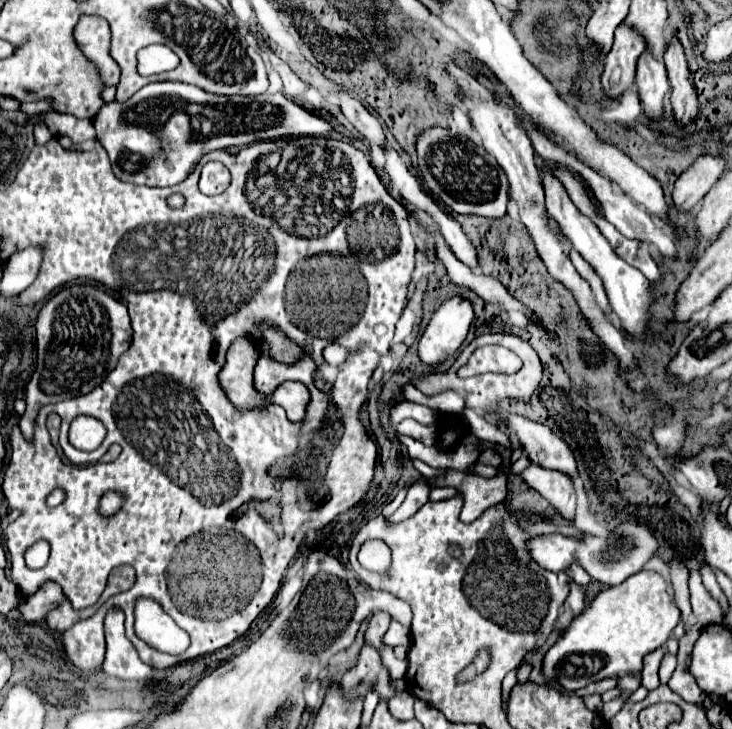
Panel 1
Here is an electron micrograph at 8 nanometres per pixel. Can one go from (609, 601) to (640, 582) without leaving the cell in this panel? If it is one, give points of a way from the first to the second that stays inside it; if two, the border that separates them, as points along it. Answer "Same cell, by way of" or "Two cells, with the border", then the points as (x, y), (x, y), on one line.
Same cell, by way of (627, 598)

